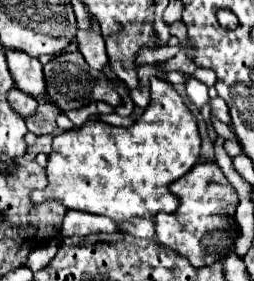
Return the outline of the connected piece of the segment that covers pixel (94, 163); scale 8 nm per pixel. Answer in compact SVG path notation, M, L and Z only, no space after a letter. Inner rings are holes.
M152 77L150 79L150 103L146 111L136 119L136 123L128 129L114 127L98 119L98 115L90 117L82 127L68 129L54 137L52 153L48 155L48 187L42 191L32 191L32 201L40 203L46 199L60 201L68 209L106 215L116 223L122 223L132 217L154 217L158 211L174 213L178 209L178 199L168 191L168 185L188 173L198 161L200 153L200 135L196 119L190 109L184 105L184 99L178 95L172 83L166 79Z

